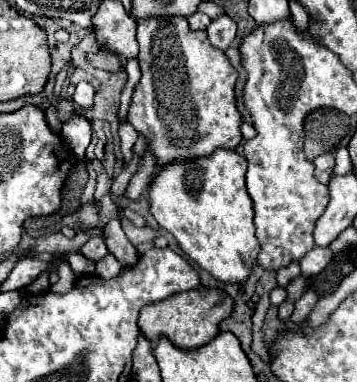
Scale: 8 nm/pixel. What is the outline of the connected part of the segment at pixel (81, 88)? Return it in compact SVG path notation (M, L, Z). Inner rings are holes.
M80 81L75 87L73 99L78 105L84 108L89 108L94 105L94 93L96 93L96 89L94 89L92 83L88 83L88 81Z

